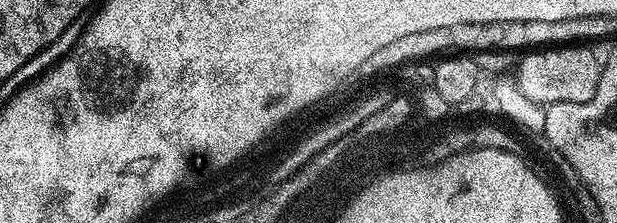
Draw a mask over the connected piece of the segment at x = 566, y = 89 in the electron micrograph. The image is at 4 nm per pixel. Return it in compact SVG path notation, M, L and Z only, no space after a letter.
M568 43L562 47L540 47L534 51L522 54L523 62L519 65L517 74L518 88L525 93L534 104L542 107L553 103L585 103L593 99L599 83L601 72L600 58L595 58L594 48L583 43Z

